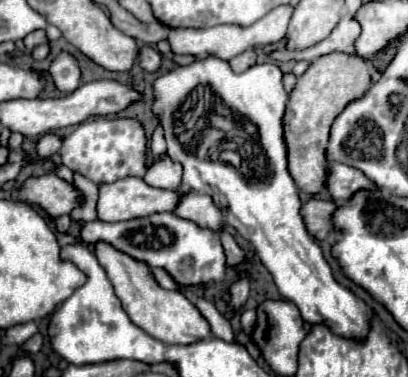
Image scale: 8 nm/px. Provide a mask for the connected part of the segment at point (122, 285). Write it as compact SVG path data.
M98 240L94 244L94 254L98 262L108 272L110 282L114 284L116 296L122 302L122 308L130 316L130 320L140 326L146 334L152 338L164 342L164 344L192 344L196 340L210 336L210 326L198 312L198 308L182 294L182 292L168 292L164 290L150 272L148 264L142 264L142 260L134 260L132 256L126 256L124 252L118 252L112 244L106 244L104 240Z

